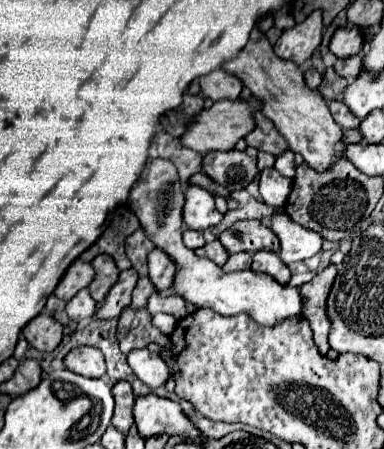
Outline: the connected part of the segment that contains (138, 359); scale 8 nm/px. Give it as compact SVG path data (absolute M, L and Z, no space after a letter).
M146 348L142 350L132 350L128 354L128 364L132 368L132 372L146 384L150 386L152 390L154 388L160 388L166 384L170 372L164 364L164 360L156 354L156 352L150 352Z

